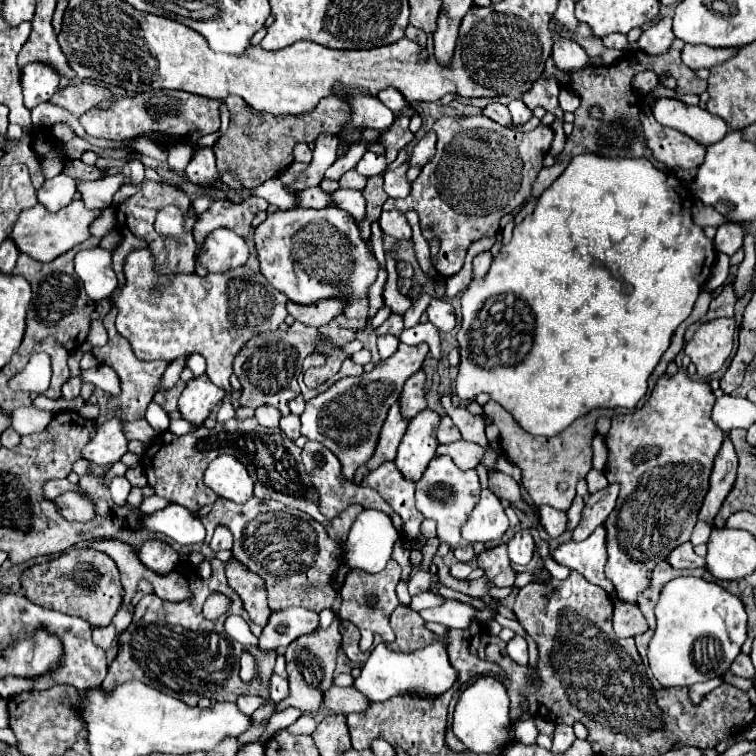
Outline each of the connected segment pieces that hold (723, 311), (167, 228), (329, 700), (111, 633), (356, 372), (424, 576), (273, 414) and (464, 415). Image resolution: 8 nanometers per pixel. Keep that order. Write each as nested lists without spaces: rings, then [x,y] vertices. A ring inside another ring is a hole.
[[[727,285],[713,301],[711,301],[711,307],[707,311],[707,315],[701,319],[703,321],[709,321],[709,319],[717,319],[717,317],[733,317],[733,305],[735,305],[735,293],[731,289],[731,285]]]
[[[177,207],[161,209],[157,215],[157,221],[155,221],[155,229],[163,235],[179,237],[183,231],[183,213]]]
[[[329,687],[323,697],[325,709],[331,713],[363,713],[369,707],[369,699],[355,687]]]
[[[107,625],[107,627],[95,627],[93,629],[93,641],[101,647],[101,649],[109,649],[111,647],[111,643],[113,643],[113,639],[117,637],[117,633],[115,633],[115,629],[113,629],[113,625]]]
[[[345,359],[345,361],[343,361],[343,367],[341,367],[341,371],[339,371],[339,375],[335,377],[335,381],[341,379],[341,377],[359,377],[359,375],[363,375],[363,367],[357,365],[357,363],[353,363],[351,359]]]
[[[417,571],[417,573],[411,577],[411,581],[409,581],[409,593],[411,593],[411,595],[423,593],[423,591],[427,589],[427,585],[429,585],[429,579],[431,579],[431,573],[429,573],[429,571]]]
[[[263,405],[263,407],[257,407],[255,409],[255,419],[259,421],[259,425],[263,427],[275,427],[279,425],[279,409],[277,407],[271,407],[271,405]]]
[[[445,392],[441,403],[447,411],[447,415],[453,419],[455,427],[461,431],[461,437],[465,441],[477,441],[479,445],[487,447],[487,437],[485,437],[485,423],[481,417],[471,415],[465,407],[453,407],[451,405],[452,393]]]

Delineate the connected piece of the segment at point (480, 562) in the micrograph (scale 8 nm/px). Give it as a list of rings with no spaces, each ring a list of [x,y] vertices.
[[[487,549],[477,557],[477,567],[485,571],[485,577],[495,587],[513,587],[517,571],[511,569],[511,561],[505,549]]]

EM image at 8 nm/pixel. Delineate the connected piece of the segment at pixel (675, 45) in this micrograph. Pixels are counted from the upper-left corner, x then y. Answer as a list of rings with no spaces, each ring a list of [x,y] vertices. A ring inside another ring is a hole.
[[[675,39],[671,43],[669,51],[661,53],[661,55],[649,55],[645,51],[631,49],[627,53],[623,53],[623,57],[614,65],[589,65],[589,67],[581,67],[579,71],[569,71],[569,73],[557,69],[553,59],[549,59],[547,67],[543,71],[543,77],[555,77],[559,85],[563,85],[563,77],[567,77],[569,79],[569,87],[575,89],[579,93],[579,97],[581,97],[581,107],[575,113],[575,129],[567,137],[563,153],[555,157],[555,165],[553,167],[539,171],[537,181],[535,181],[533,189],[531,189],[531,195],[539,197],[565,171],[565,167],[569,165],[573,155],[595,153],[595,155],[601,155],[601,157],[631,157],[631,159],[647,157],[647,159],[651,159],[651,151],[647,149],[645,135],[643,135],[643,129],[641,129],[641,119],[639,119],[641,103],[639,101],[632,104],[629,103],[629,96],[640,96],[640,93],[630,83],[637,73],[649,69],[649,71],[657,73],[657,75],[667,73],[667,75],[675,77],[677,79],[677,87],[675,87],[677,93],[681,93],[681,95],[691,95],[691,93],[701,95],[707,89],[707,81],[697,79],[695,73],[681,61],[681,51],[679,49],[683,45],[685,45],[683,41]],[[593,105],[601,107],[601,111],[603,111],[601,119],[591,119],[589,117],[589,111],[591,111]],[[617,139],[619,139],[619,151],[611,151],[611,147],[613,147],[611,141],[617,141]]]

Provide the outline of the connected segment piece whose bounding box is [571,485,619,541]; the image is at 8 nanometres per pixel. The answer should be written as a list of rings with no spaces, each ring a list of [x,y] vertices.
[[[607,485],[603,491],[589,495],[589,499],[585,503],[585,509],[581,513],[581,523],[573,531],[571,541],[587,539],[599,525],[603,525],[607,521],[609,513],[615,507],[617,493],[619,493],[619,485]]]

